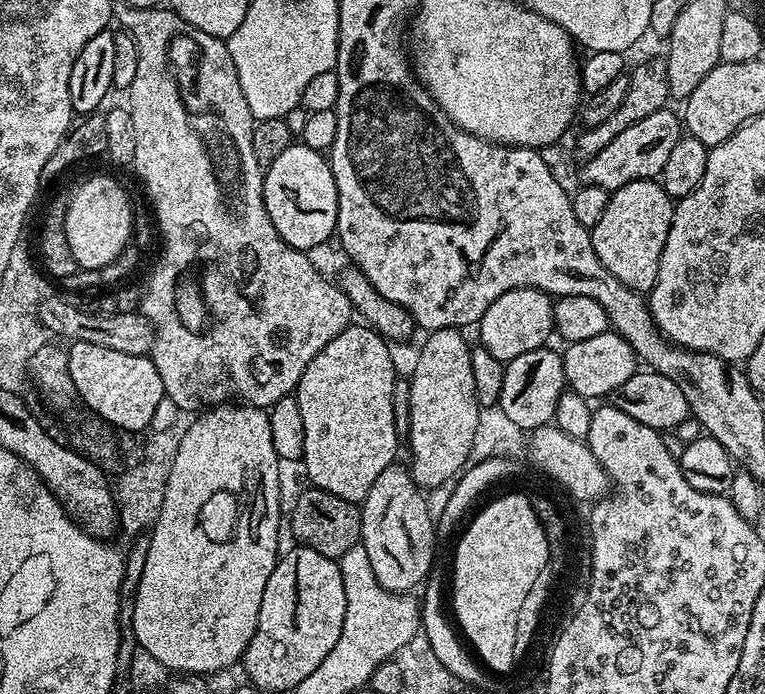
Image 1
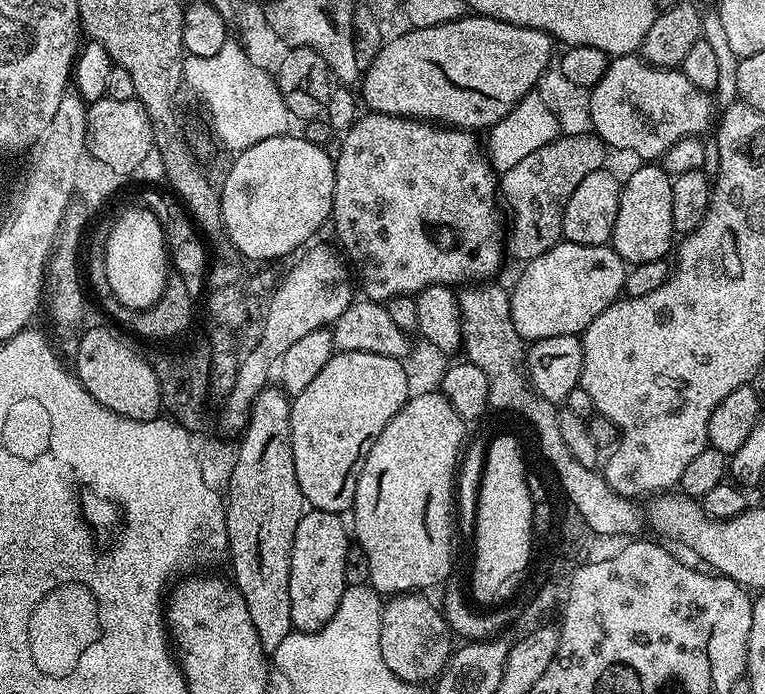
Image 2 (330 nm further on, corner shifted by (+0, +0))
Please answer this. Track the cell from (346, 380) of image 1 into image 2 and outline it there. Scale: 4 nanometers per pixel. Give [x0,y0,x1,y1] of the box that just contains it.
[292,351,410,513]

